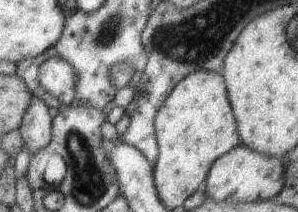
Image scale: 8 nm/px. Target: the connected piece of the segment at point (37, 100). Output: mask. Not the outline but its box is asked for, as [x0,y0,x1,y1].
[18,94,52,157]

